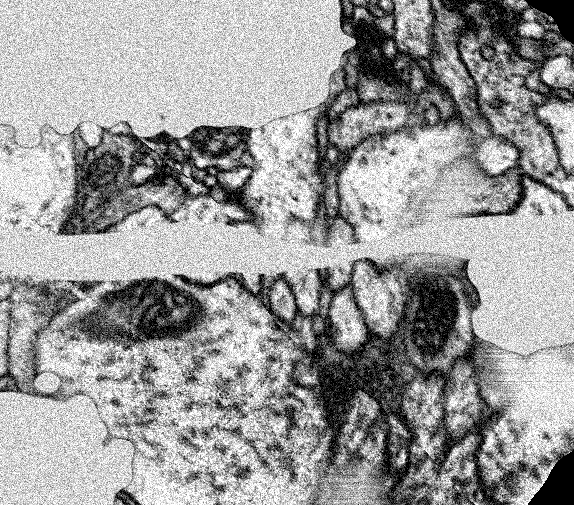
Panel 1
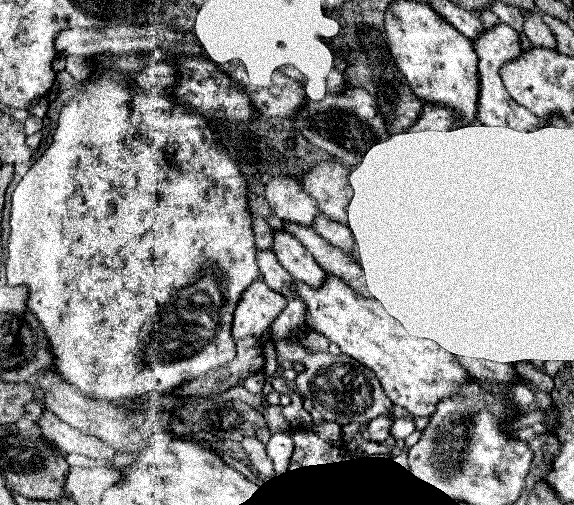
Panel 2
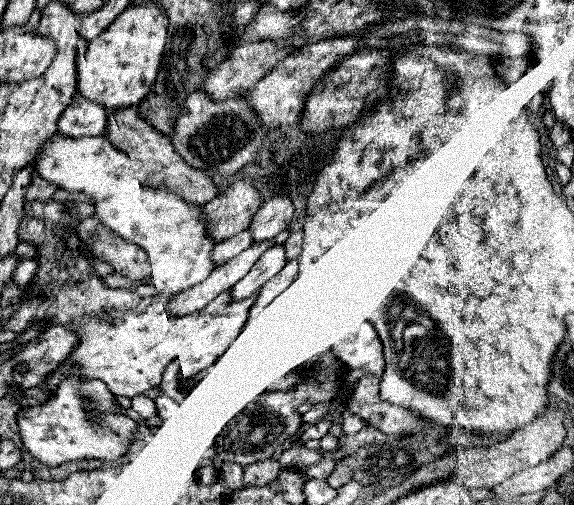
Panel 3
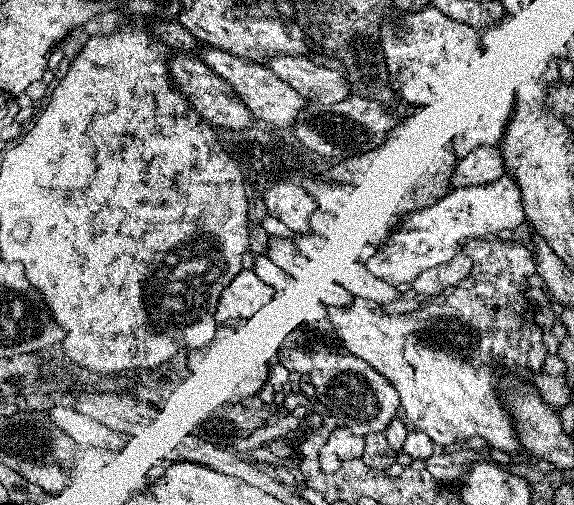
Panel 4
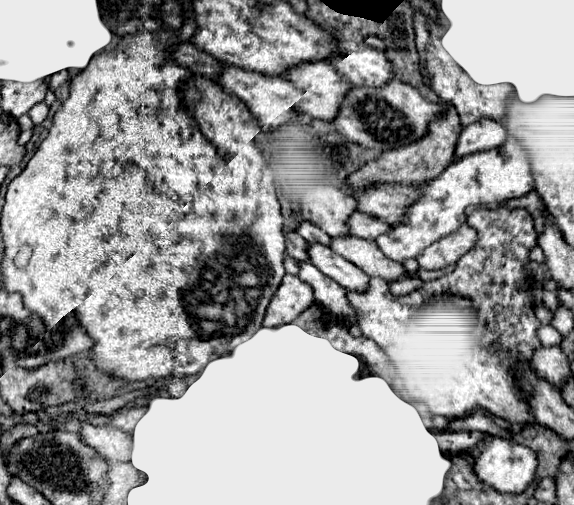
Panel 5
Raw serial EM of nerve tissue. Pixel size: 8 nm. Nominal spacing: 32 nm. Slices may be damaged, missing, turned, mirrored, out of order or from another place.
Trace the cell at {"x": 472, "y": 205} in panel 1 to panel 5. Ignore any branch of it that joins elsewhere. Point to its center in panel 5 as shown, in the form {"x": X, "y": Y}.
{"x": 419, "y": 162}

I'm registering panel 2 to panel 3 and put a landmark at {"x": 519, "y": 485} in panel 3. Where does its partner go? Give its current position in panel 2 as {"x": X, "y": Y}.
{"x": 97, "y": 451}

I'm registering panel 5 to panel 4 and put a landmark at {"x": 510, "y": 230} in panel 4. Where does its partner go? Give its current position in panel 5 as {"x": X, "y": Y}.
{"x": 516, "y": 196}

